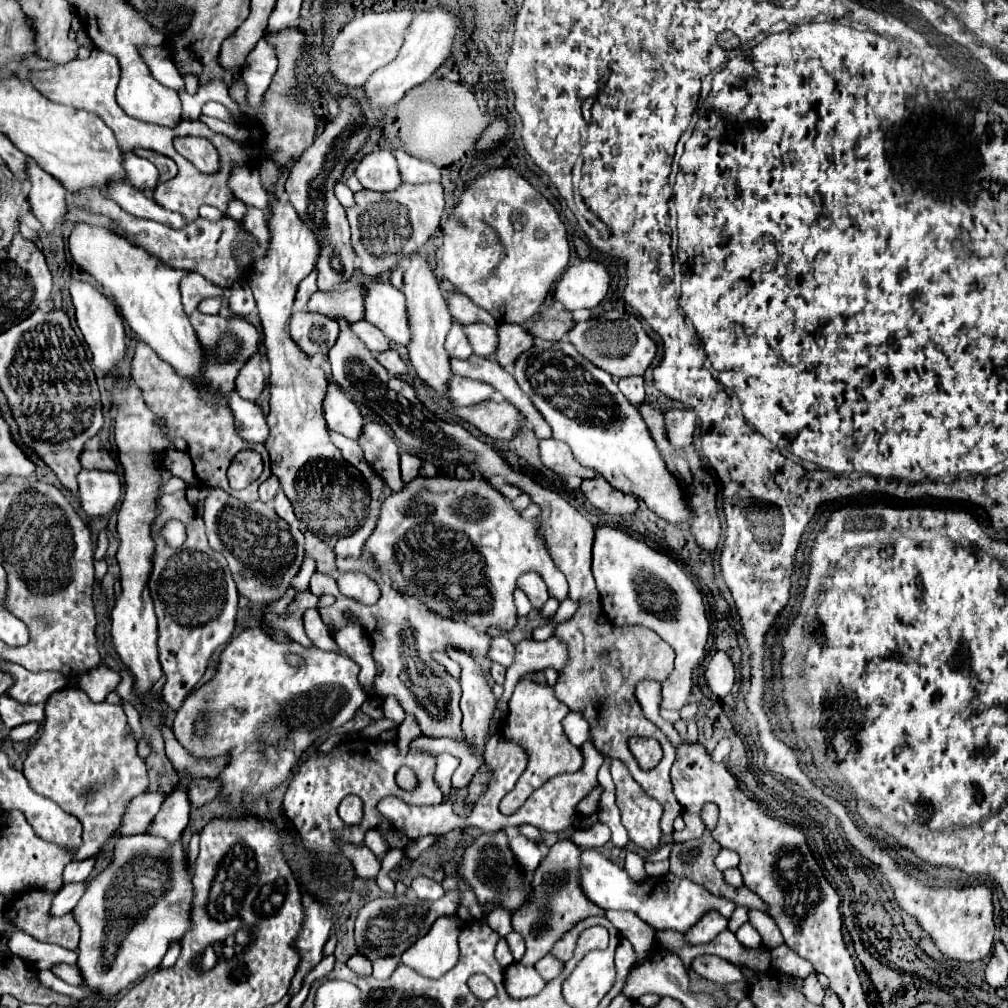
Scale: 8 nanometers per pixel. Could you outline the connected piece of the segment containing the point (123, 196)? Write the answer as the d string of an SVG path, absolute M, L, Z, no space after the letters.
M116 182L116 184L108 186L106 198L114 200L122 210L126 210L132 216L148 218L148 220L166 224L176 230L186 226L186 220L180 212L172 212L172 210L162 208L152 196L146 196L142 190L136 190L128 182Z

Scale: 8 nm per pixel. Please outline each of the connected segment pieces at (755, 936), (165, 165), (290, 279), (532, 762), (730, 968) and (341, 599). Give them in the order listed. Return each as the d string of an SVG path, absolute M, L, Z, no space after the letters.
M746 922L746 924L736 932L736 938L738 938L746 948L764 948L764 942L762 942L760 934L752 928L750 922Z
M136 148L136 150L132 150L136 156L142 156L142 158L146 158L146 160L150 160L156 168L158 168L158 172L160 172L160 182L166 182L166 180L170 180L170 178L174 178L176 176L176 164L168 158L168 156L162 156L162 154L158 154L158 152L154 152L154 150L142 150L142 148Z
M272 200L268 224L272 234L268 258L262 258L254 266L248 286L260 310L270 360L270 438L266 448L270 452L272 474L280 480L284 494L308 532L320 540L352 536L368 514L370 494L362 474L340 456L340 450L330 440L322 410L322 400L330 384L324 370L312 366L310 356L300 350L288 332L296 288L314 270L320 258L320 246L314 232L300 220L288 200Z
M522 678L516 684L510 700L508 718L502 724L502 736L524 748L524 752L528 754L528 764L522 776L518 778L514 790L502 798L500 802L502 814L514 814L526 802L526 798L548 780L548 776L556 776L562 772L578 772L582 768L584 764L582 750L570 744L560 724L568 712L570 712L568 706L564 706L564 702L560 702L554 696L554 690L550 686L542 686L526 678Z
M708 954L706 956L696 956L692 960L690 968L698 976L702 976L702 978L706 978L710 982L716 982L720 986L734 984L736 980L746 980L744 974L742 974L742 970L738 966L726 962L726 960L718 958L718 956L708 956Z
M316 572L312 576L312 580L310 580L312 594L334 594L336 596L336 602L330 608L320 608L318 610L320 616L322 616L322 620L324 620L324 624L330 626L330 632L334 632L340 626L346 626L350 620L346 620L342 616L342 610L344 608L350 608L354 612L354 616L356 616L354 622L360 624L368 632L368 636L372 638L372 656L374 656L374 660L378 660L382 664L382 668L384 668L384 672L380 676L376 676L376 686L372 686L370 692L374 696L380 696L380 698L384 698L388 694L396 696L398 702L400 702L400 706L406 712L410 712L420 722L420 728L422 728L422 734L424 736L462 738L462 728L460 728L462 714L460 714L460 706L458 706L458 702L460 702L460 684L442 666L438 666L432 660L430 652L434 652L434 650L444 652L446 646L456 646L460 650L468 650L468 654L473 657L477 655L487 656L488 648L490 648L490 636L486 632L478 632L474 626L468 626L468 624L462 624L462 622L452 622L448 618L442 618L436 612L428 610L428 608L412 608L404 600L402 592L398 592L396 588L392 588L392 584L382 582L382 576L380 578L374 578L374 580L378 580L378 584L380 584L382 596L380 596L380 600L376 604L366 606L366 604L360 604L360 602L356 602L356 600L340 594L338 584L336 584L336 580L332 576L322 574L322 572Z

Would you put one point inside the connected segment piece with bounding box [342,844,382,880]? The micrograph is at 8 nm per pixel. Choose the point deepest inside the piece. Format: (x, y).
(367, 866)

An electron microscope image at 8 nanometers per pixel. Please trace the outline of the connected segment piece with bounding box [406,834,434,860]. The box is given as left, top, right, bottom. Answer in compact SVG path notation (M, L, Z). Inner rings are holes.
M430 834L430 836L425 836L422 838L419 838L412 844L408 845L406 848L407 856L410 859L418 859L419 856L427 849L430 848L430 844L434 842L434 836Z

